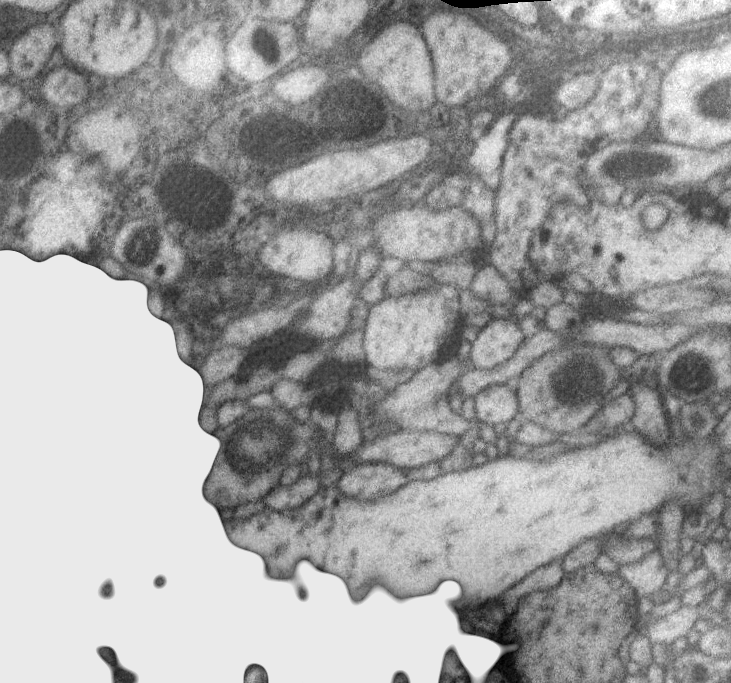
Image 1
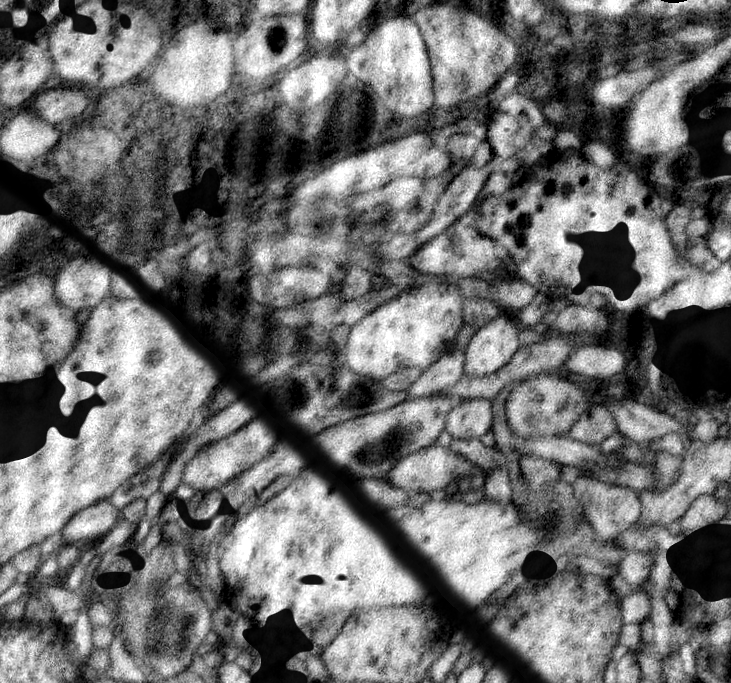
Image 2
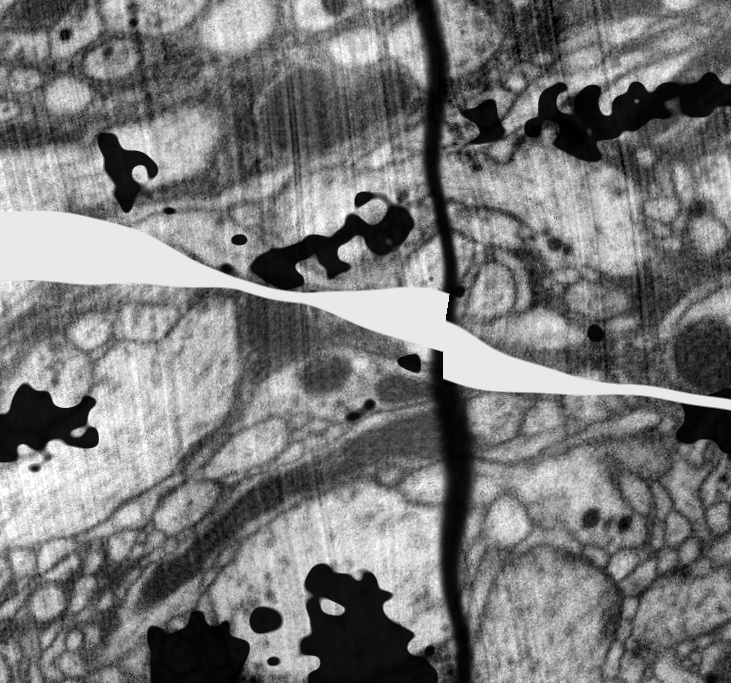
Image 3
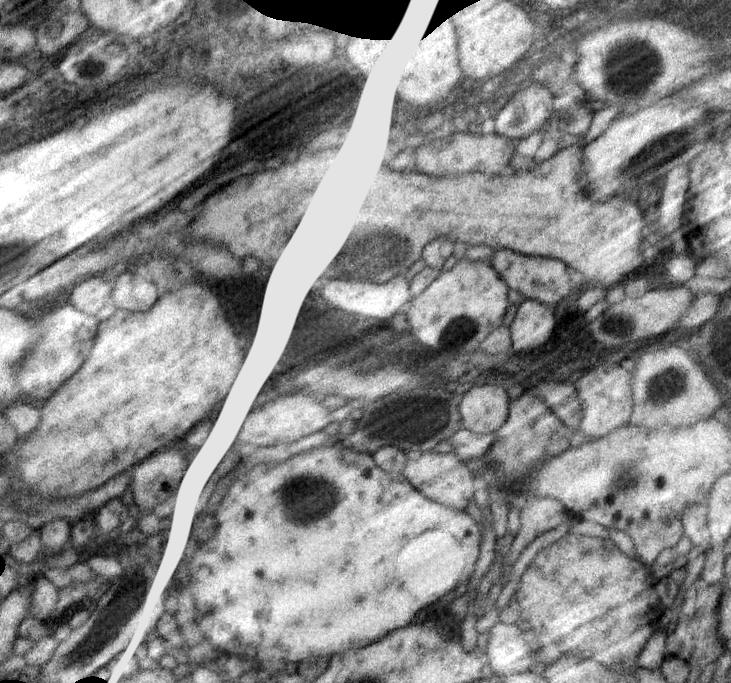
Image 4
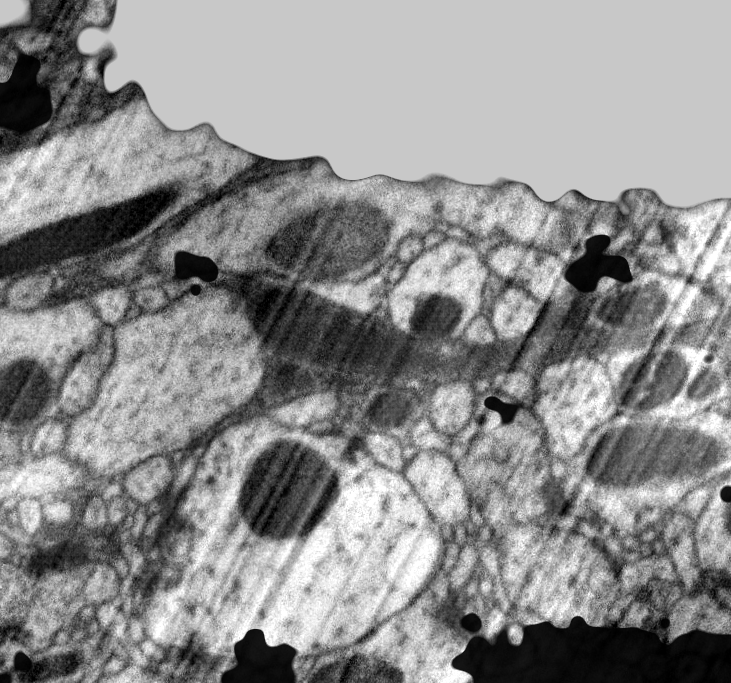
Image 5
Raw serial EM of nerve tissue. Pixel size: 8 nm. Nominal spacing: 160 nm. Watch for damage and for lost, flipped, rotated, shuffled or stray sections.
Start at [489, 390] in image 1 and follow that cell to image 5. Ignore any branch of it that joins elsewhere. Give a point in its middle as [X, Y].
[451, 404]

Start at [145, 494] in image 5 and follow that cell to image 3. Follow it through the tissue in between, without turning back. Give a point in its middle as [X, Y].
[183, 507]

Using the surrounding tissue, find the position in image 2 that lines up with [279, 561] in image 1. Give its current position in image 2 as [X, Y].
[298, 541]

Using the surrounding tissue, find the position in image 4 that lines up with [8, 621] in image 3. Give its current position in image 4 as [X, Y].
[2, 615]

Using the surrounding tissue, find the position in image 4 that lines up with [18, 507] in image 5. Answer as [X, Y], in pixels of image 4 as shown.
[12, 504]

